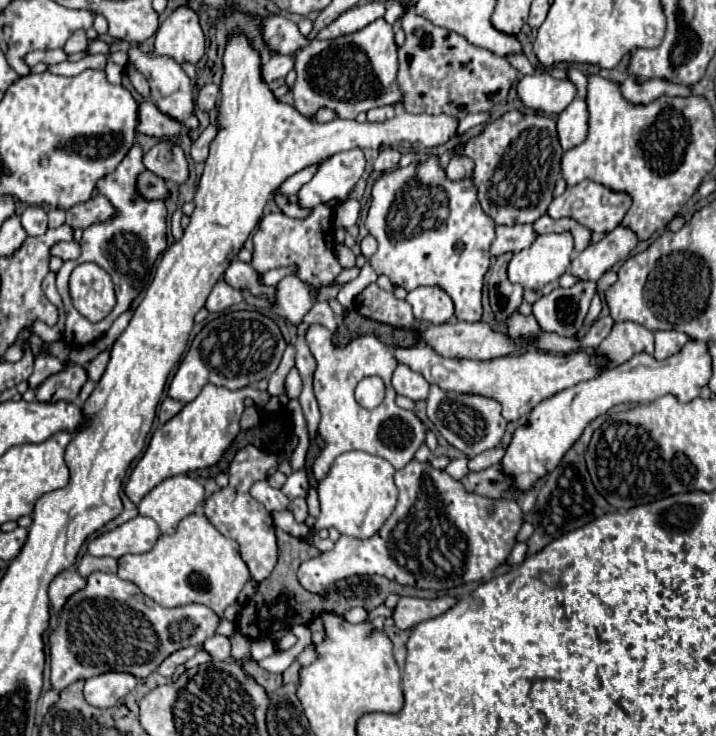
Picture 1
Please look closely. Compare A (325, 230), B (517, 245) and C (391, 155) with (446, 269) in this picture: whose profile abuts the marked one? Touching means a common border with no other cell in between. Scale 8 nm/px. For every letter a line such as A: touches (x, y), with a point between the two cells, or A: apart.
A: apart
B: touches (492, 242)
C: touches (389, 171)

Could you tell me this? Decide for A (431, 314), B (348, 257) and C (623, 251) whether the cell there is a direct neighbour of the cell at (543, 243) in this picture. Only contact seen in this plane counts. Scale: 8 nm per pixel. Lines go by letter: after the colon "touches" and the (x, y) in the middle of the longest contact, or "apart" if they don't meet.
A: apart
B: apart
C: touches (570, 261)

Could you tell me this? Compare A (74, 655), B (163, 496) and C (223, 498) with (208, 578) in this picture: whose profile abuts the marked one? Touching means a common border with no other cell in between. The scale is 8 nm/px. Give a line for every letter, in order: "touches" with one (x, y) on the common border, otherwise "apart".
A: touches (161, 604)
B: touches (179, 523)
C: touches (229, 538)

